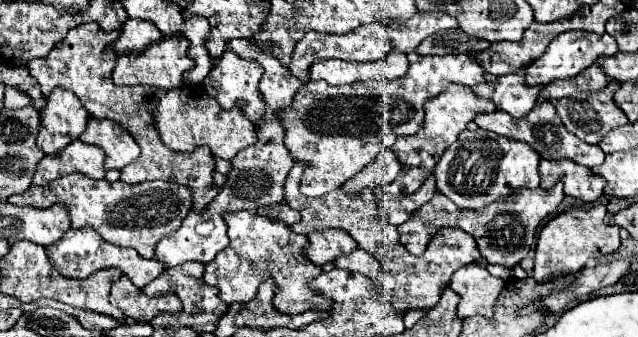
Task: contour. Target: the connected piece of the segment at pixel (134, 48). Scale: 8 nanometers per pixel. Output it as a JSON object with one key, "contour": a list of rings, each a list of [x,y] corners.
{"contour":[[[126,20],[122,26],[122,32],[110,48],[116,52],[116,56],[124,52],[142,52],[142,48],[148,48],[148,44],[156,44],[162,40],[160,30],[146,20]]]}

